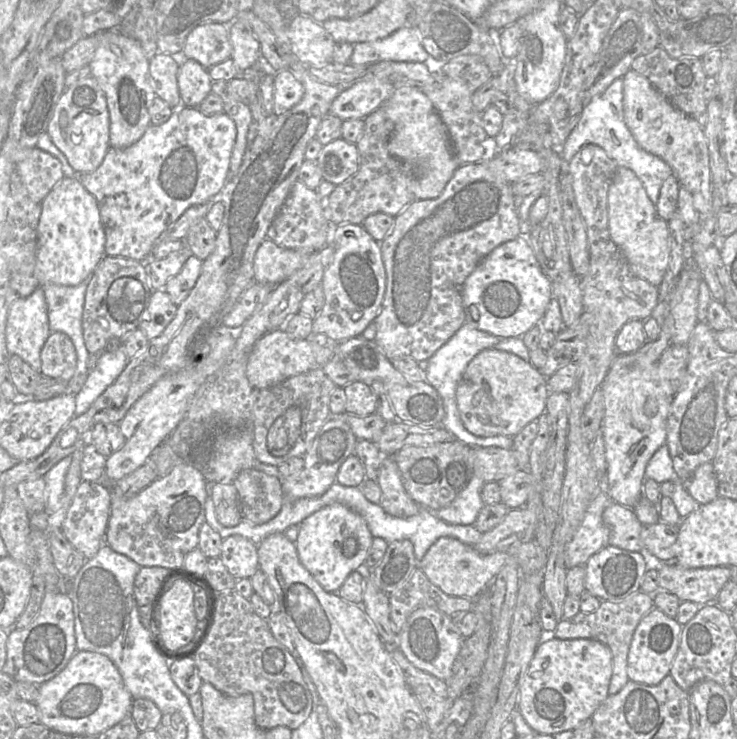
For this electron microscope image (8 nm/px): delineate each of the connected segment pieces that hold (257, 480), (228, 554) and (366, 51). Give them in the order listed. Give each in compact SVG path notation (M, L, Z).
M257 469L241 471L232 484L239 494L242 519L253 524L274 518L284 503L281 479Z
M241 535L222 540L220 558L235 580L250 579L259 569L257 545Z
M405 25L386 38L354 44L350 63L370 65L380 61L425 62L429 56L422 46L419 29Z

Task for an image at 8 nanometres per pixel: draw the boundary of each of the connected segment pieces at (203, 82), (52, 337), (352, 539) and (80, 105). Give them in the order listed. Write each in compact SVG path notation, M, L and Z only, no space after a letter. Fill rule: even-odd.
M186 59L179 67L177 80L184 106L198 107L211 93L213 81L208 69L193 59Z
M52 332L44 343L41 353L41 374L69 382L76 369L74 345L63 332Z
M334 503L301 522L295 545L301 564L321 587L329 593L338 593L350 573L364 565L372 540L373 536L360 514L343 504Z
M93 76L80 79L63 91L47 133L78 175L93 172L101 165L110 148L110 115L105 92Z

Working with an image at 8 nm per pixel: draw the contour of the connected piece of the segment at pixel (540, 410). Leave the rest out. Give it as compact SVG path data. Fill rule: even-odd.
M488 348L467 365L456 390L458 410L464 427L476 436L516 436L546 411L547 379L531 362L519 356Z

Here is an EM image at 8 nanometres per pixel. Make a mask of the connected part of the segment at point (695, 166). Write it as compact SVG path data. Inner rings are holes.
M632 69L623 76L623 112L625 124L637 144L670 166L680 185L692 195L693 206L700 216L712 214L712 180L703 128L674 107L646 77Z

